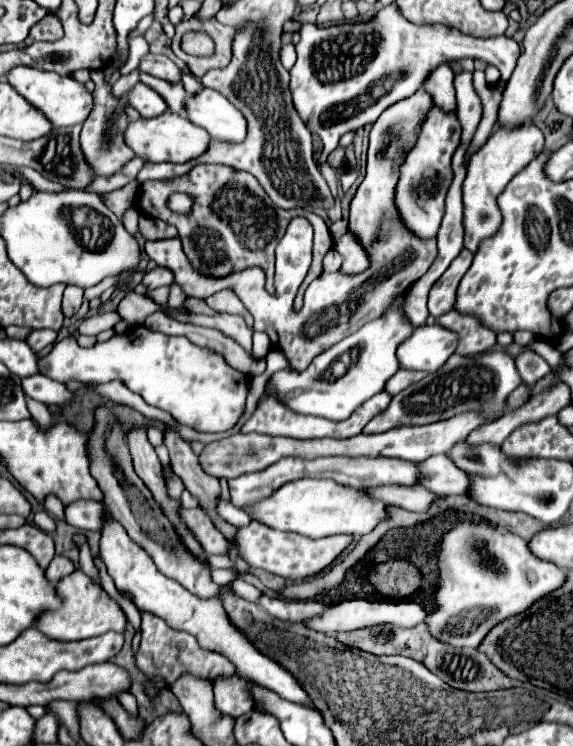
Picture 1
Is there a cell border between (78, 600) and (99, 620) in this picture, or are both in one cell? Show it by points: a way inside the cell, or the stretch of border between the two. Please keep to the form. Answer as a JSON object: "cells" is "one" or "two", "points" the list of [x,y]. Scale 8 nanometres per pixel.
{"cells":"one","points":[[91,606]]}

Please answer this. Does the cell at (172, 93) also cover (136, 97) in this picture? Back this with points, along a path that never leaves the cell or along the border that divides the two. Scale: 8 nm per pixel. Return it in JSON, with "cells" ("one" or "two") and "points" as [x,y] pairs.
{"cells":"two","points":[[140,81],[163,96],[169,111]]}

